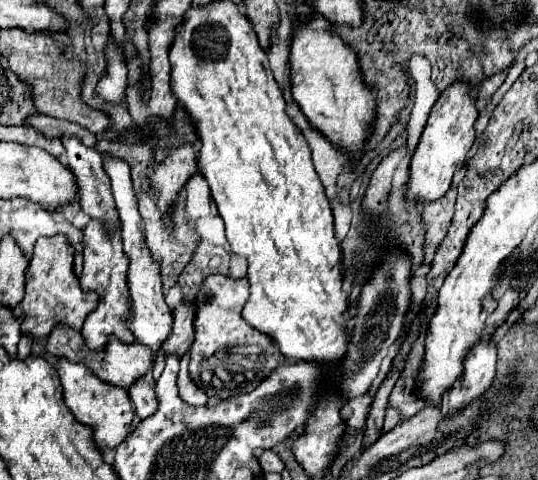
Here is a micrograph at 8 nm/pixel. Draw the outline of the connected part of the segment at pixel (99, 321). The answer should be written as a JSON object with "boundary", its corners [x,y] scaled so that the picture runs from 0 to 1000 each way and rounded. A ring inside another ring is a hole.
{"boundary":[[[169,458],[154,483],[158,483],[158,496],[154,496],[158,550],[154,550],[154,571],[147,588],[154,608],[184,613],[177,650],[169,650],[169,658],[162,658],[154,675],[154,688],[151,688],[154,713],[165,729],[180,729],[180,733],[199,721],[206,700],[214,700],[229,717],[247,717],[251,713],[247,692],[236,683],[236,671],[243,663],[243,617],[236,608],[236,588],[232,588],[236,533],[225,521],[225,488],[221,479],[191,483],[191,471],[184,467],[184,458]]]}

